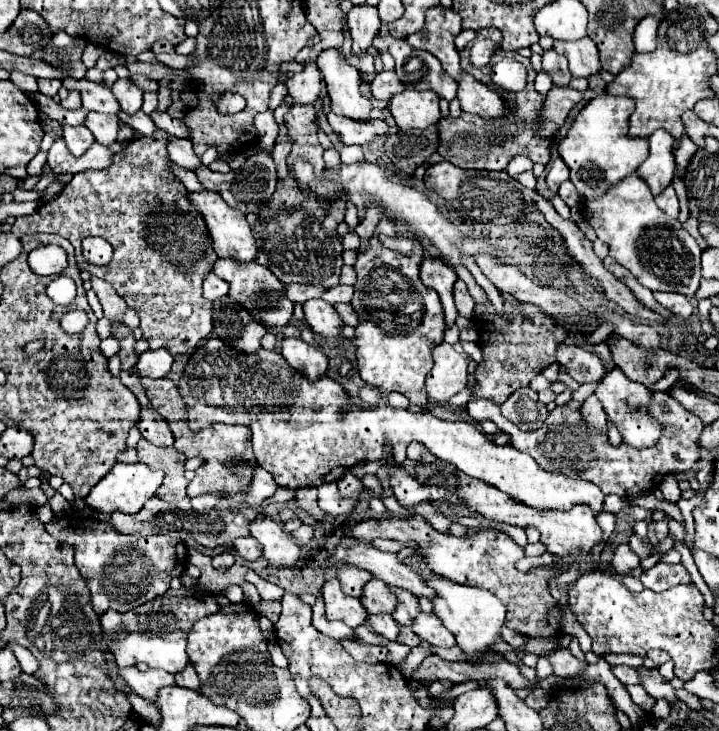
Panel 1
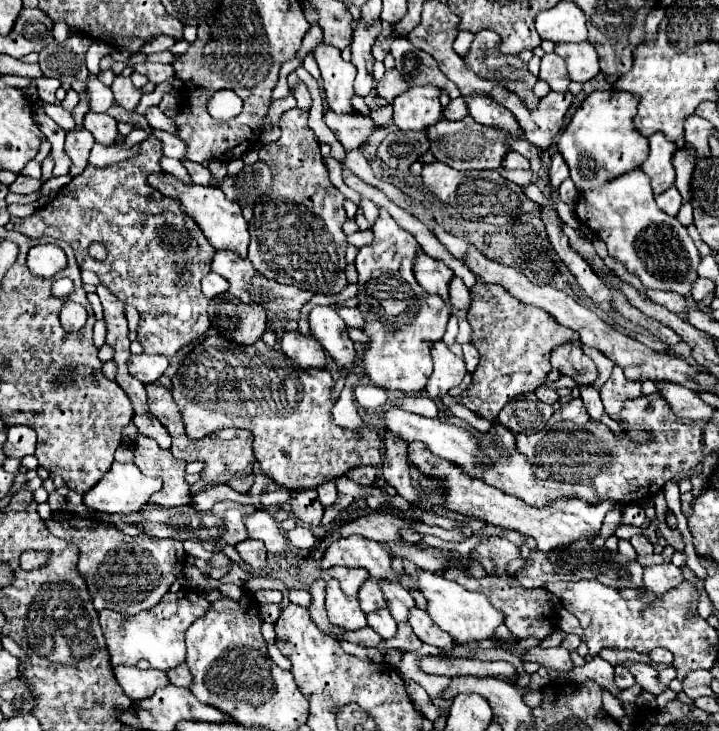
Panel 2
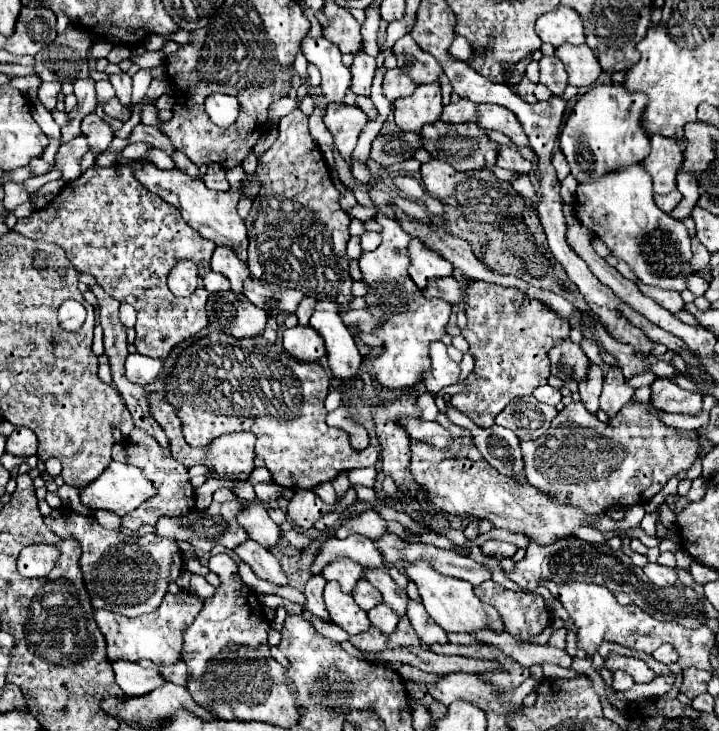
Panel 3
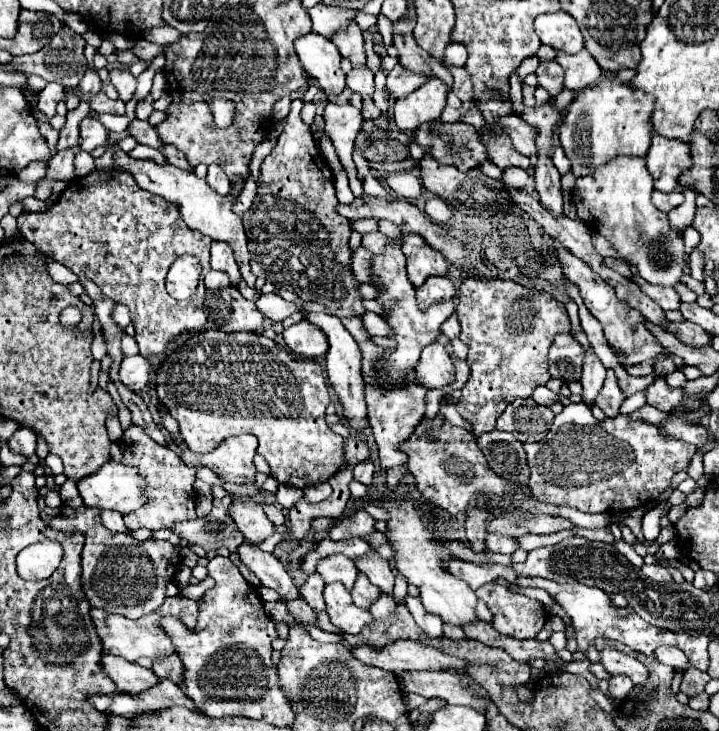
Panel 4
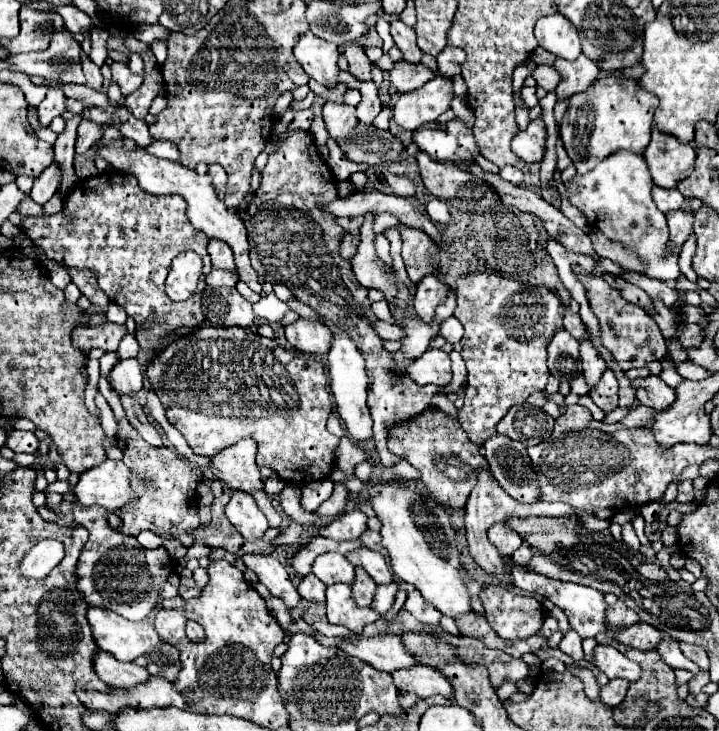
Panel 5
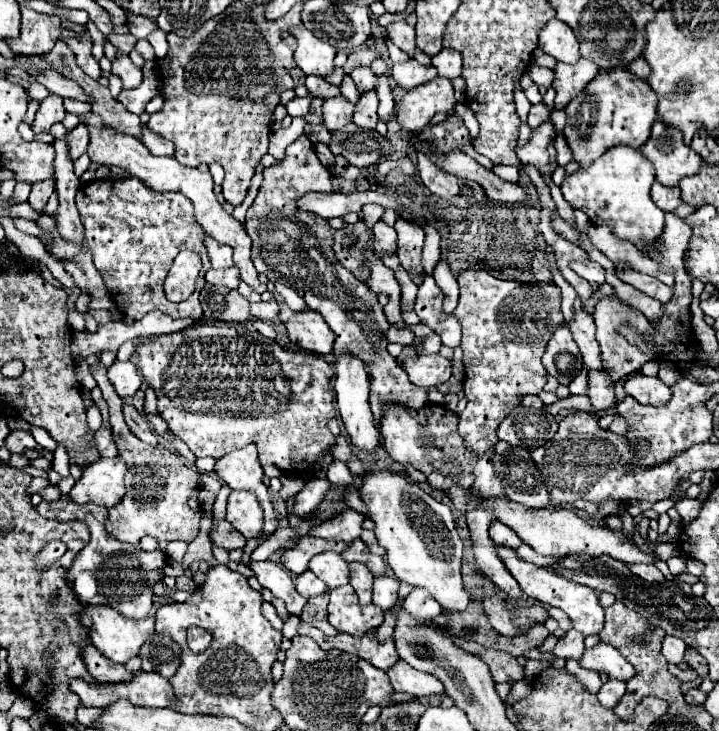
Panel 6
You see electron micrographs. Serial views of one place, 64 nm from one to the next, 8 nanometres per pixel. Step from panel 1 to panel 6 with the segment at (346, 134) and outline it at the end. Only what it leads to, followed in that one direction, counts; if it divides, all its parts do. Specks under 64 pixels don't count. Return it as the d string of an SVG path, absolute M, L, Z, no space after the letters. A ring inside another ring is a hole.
M334 96L334 98L326 98L324 106L324 124L330 132L344 128L348 122L352 122L352 112L354 112L354 104L348 102L344 96Z

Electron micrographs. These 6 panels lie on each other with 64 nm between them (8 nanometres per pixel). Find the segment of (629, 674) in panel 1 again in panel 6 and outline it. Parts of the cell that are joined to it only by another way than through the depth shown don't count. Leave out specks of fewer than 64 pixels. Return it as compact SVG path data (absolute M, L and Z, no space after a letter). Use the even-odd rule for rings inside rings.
M608 680L598 692L598 700L600 700L600 704L604 708L614 708L620 702L620 698L624 696L624 692L626 692L626 682Z

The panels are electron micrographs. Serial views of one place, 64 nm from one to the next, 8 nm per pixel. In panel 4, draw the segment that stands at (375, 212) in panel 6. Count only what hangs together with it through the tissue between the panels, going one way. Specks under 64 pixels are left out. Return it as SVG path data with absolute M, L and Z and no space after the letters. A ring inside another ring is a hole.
M364 246L352 252L352 272L360 284L368 284L372 280L372 272L368 272L368 264L372 262L372 256L374 254Z

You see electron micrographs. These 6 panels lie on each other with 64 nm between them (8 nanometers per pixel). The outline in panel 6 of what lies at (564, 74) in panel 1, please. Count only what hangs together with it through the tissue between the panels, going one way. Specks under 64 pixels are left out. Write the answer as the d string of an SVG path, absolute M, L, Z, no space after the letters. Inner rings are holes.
M530 66L528 68L530 78L536 82L536 86L544 86L550 88L552 80L554 80L554 72L550 68L542 68L542 66Z

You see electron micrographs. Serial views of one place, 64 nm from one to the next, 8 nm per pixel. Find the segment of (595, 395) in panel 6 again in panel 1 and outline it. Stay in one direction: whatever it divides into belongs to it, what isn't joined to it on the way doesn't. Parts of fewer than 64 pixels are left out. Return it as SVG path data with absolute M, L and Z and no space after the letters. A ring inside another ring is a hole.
M614 368L612 372L608 372L598 388L596 388L596 396L598 400L602 402L604 406L604 412L608 414L608 418L616 424L616 428L620 430L622 434L622 440L634 448L648 448L652 444L658 442L660 438L660 430L662 426L648 414L646 406L648 406L648 400L650 400L650 390L644 386L644 384L638 384L638 382L632 382L624 376L624 372L620 372L620 368Z

